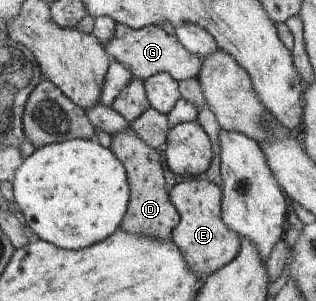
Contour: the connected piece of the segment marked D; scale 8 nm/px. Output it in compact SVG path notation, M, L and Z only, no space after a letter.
M131 124L123 132L111 135L110 149L114 150L114 153L122 161L130 188L128 209L125 218L123 218L121 229L131 232L131 234L151 236L151 238L170 238L173 229L179 224L180 214L171 202L158 150L147 146L147 143L135 134Z

